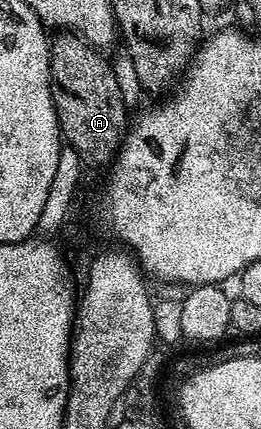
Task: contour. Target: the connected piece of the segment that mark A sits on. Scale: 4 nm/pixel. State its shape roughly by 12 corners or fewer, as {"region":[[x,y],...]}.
{"region":[[51,41],[62,138],[87,164],[117,156],[131,117],[110,58]]}

